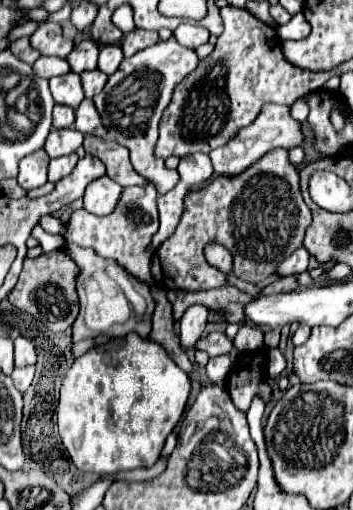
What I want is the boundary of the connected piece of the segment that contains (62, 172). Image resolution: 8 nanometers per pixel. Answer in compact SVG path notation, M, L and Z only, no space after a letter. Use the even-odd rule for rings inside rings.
M69 154L69 156L65 156L65 158L55 158L55 160L51 160L51 164L49 164L49 182L59 182L63 176L67 176L73 168L75 168L75 164L77 164L77 154Z

